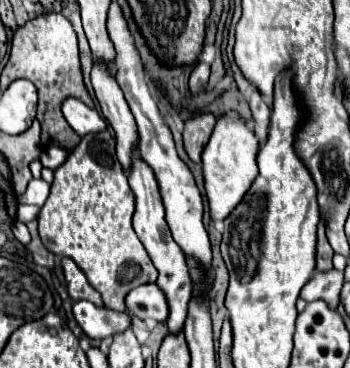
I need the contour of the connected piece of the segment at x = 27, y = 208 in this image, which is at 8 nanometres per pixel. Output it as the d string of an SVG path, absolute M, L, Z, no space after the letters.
M19 205L17 209L17 220L27 223L38 217L40 208L35 205Z

